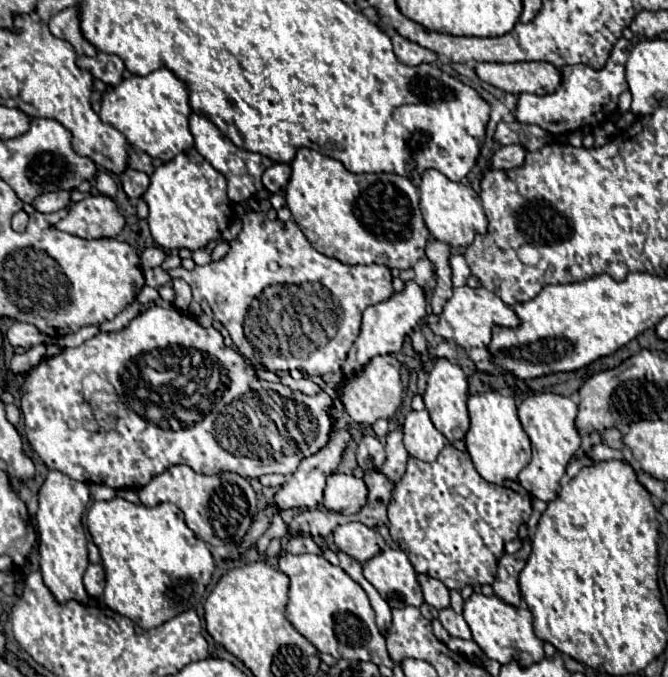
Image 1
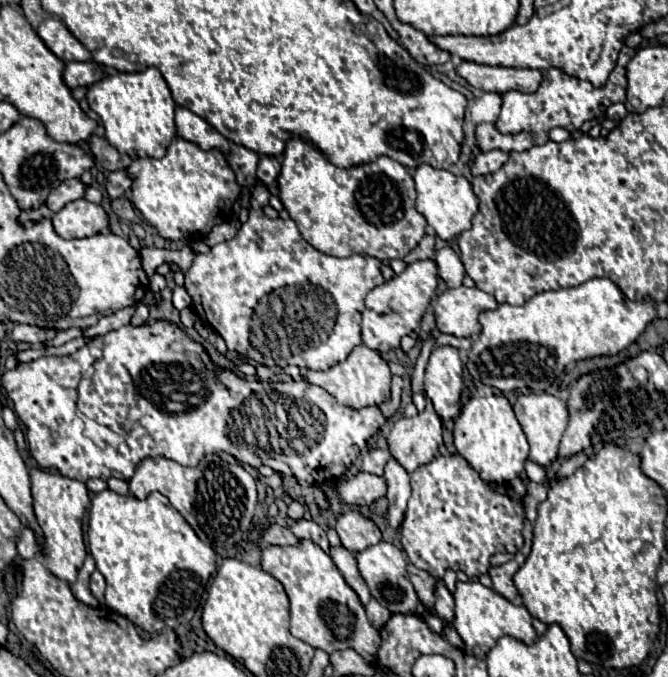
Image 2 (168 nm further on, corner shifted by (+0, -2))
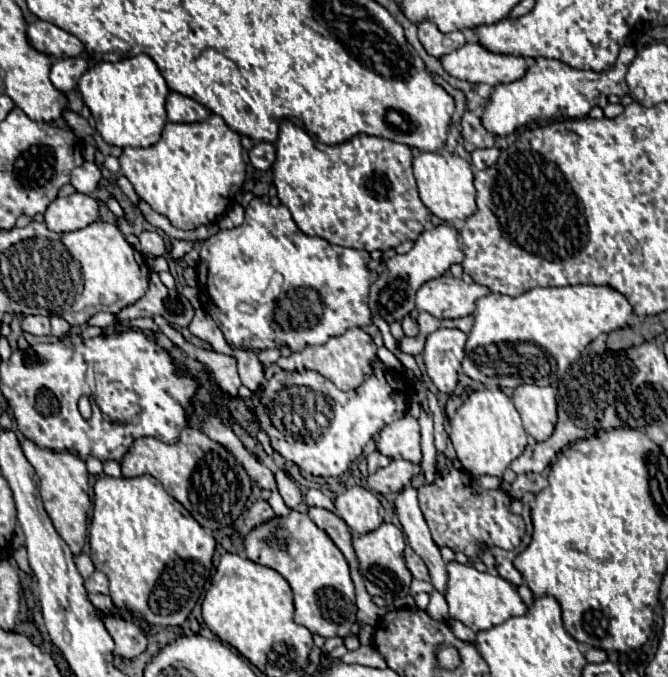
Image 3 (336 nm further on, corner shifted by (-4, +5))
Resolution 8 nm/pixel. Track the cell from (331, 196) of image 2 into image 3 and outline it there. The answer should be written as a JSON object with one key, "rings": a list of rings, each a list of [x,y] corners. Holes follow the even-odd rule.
{"rings":[[[288,119],[280,123],[278,139],[274,145],[276,161],[272,165],[272,173],[278,199],[290,209],[296,225],[306,235],[322,237],[328,243],[336,243],[340,247],[366,249],[370,253],[394,249],[406,239],[414,241],[426,229],[430,211],[418,197],[416,181],[412,175],[412,149],[408,145],[384,141],[382,137],[372,135],[354,135],[344,143],[324,145]]]}

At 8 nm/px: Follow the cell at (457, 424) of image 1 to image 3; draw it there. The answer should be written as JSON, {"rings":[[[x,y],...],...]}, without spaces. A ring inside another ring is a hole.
{"rings":[[[436,329],[426,337],[424,363],[426,373],[442,393],[452,393],[458,383],[458,371],[464,357],[466,333],[460,329]]]}

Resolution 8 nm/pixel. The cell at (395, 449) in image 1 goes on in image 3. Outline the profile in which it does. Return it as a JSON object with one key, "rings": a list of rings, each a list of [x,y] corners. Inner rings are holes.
{"rings":[[[408,487],[398,495],[396,511],[398,511],[400,523],[402,523],[402,529],[404,529],[406,537],[408,537],[410,547],[422,557],[422,561],[426,563],[426,567],[430,571],[430,583],[440,593],[446,593],[446,583],[448,583],[446,563],[444,563],[444,559],[440,555],[438,545],[430,537],[430,529],[428,529],[428,525],[424,521],[424,515],[422,515],[420,507],[418,507],[416,489]]]}

